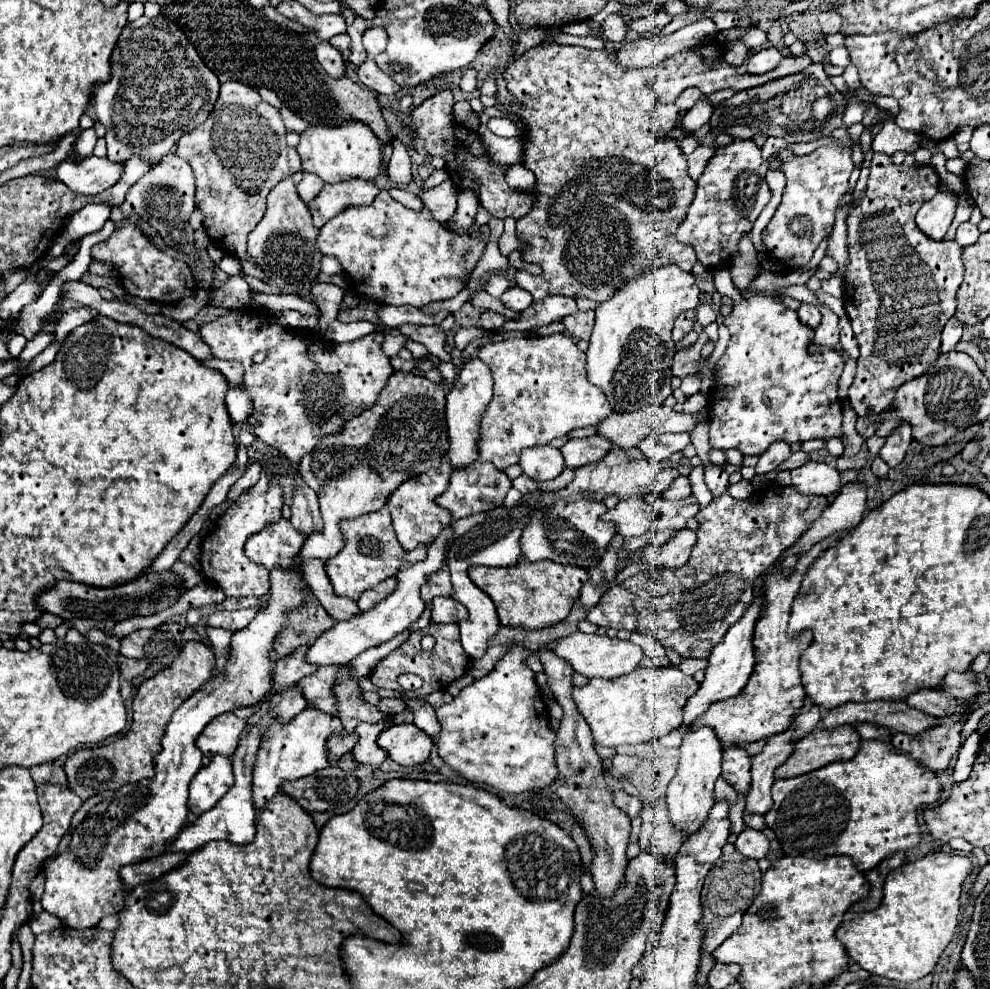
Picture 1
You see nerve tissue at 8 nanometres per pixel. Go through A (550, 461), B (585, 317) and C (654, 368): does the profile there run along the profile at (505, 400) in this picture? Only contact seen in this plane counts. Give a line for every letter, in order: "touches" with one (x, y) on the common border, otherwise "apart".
A: touches (531, 446)
B: touches (570, 336)
C: touches (596, 385)

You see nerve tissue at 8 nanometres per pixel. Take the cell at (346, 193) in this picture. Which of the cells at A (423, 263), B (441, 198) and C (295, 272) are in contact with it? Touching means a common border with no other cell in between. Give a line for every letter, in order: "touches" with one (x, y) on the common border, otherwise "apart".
A: touches (350, 206)
B: apart
C: touches (311, 217)

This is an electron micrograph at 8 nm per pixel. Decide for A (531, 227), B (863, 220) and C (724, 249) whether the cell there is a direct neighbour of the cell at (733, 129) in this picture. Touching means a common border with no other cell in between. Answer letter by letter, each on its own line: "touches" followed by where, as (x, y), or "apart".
A: touches (776, 79)
B: apart
C: touches (742, 139)

